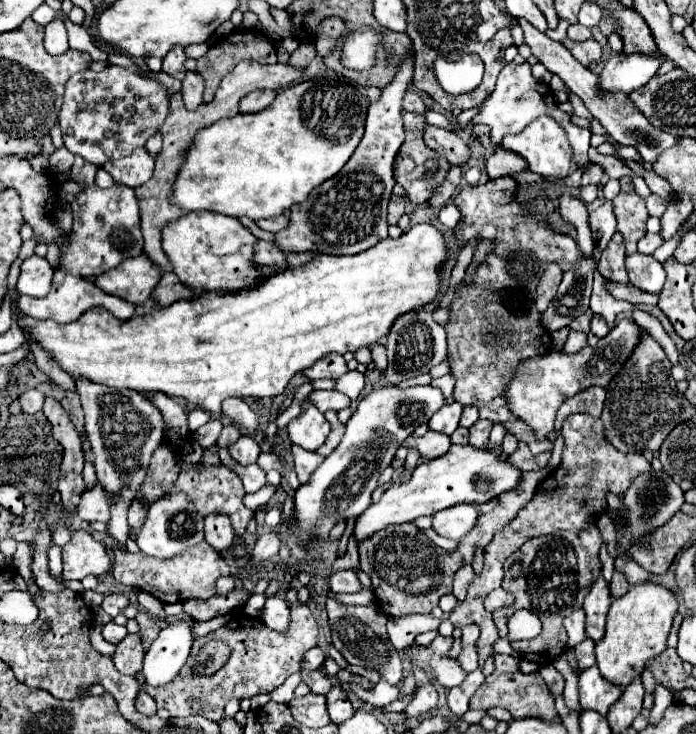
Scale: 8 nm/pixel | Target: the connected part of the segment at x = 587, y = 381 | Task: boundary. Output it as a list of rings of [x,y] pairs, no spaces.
[[[622,319],[606,337],[598,341],[596,347],[584,347],[576,355],[546,353],[536,359],[524,359],[516,367],[516,373],[512,375],[512,381],[504,391],[508,409],[520,421],[532,427],[536,439],[544,439],[554,429],[554,417],[562,401],[576,395],[584,387],[592,387],[592,385],[606,387],[610,379],[618,373],[622,363],[630,357],[632,349],[638,343],[636,341],[638,337],[640,337],[640,327],[630,319]]]

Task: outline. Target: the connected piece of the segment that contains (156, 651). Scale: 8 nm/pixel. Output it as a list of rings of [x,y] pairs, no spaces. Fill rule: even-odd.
[[[180,619],[160,631],[156,641],[144,655],[140,671],[144,677],[144,685],[140,687],[140,691],[144,687],[162,687],[178,675],[192,647],[190,627],[192,619]]]

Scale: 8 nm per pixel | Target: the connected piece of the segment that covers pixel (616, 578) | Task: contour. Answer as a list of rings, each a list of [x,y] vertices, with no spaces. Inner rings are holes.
[[[614,571],[612,581],[610,581],[610,593],[612,593],[612,597],[614,597],[614,599],[622,597],[622,595],[628,591],[628,587],[630,587],[630,585],[628,585],[624,573],[622,573],[622,571]]]

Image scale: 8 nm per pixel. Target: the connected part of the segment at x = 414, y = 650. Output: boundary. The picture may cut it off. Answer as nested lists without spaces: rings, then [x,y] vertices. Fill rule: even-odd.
[[[438,635],[428,647],[408,645],[404,649],[404,657],[410,659],[418,669],[432,675],[442,687],[450,689],[460,685],[466,677],[466,671],[460,667],[458,659],[452,659],[448,655],[452,641],[454,641],[452,637]]]

